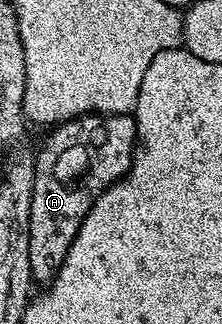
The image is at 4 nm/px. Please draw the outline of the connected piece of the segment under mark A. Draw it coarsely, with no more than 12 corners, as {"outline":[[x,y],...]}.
{"outline":[[130,114],[57,123],[34,158],[28,260],[64,264],[84,216],[126,176]]}

